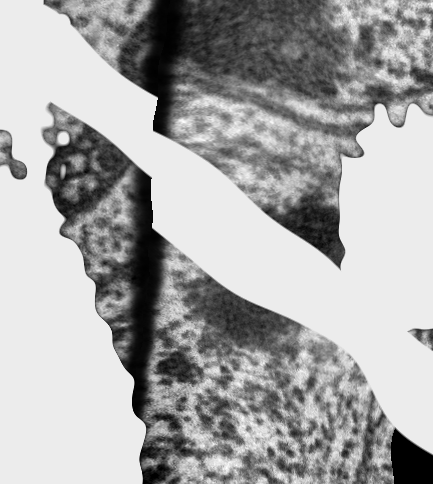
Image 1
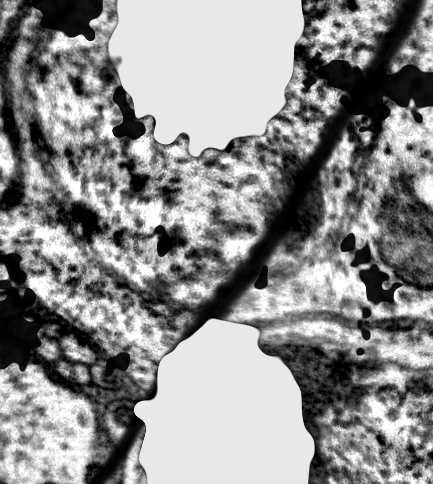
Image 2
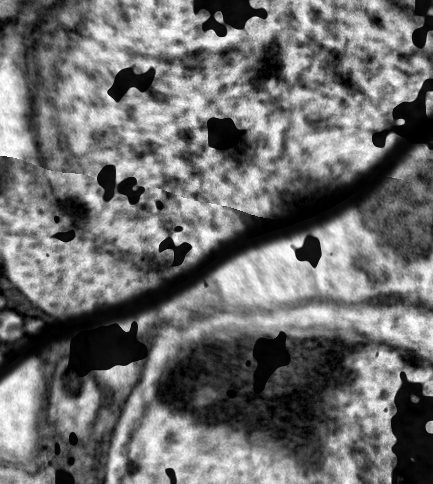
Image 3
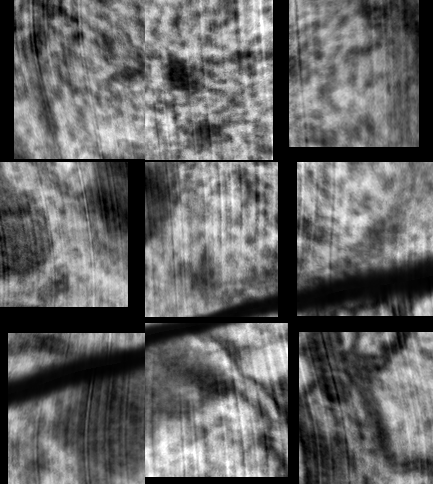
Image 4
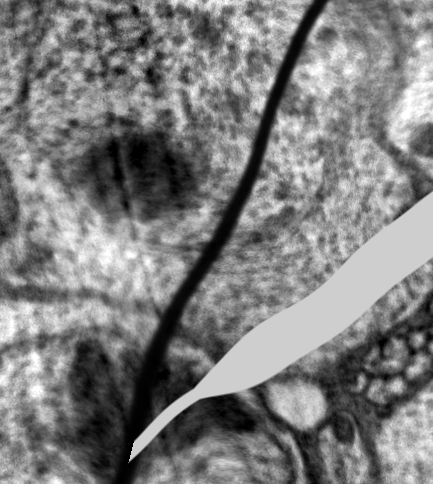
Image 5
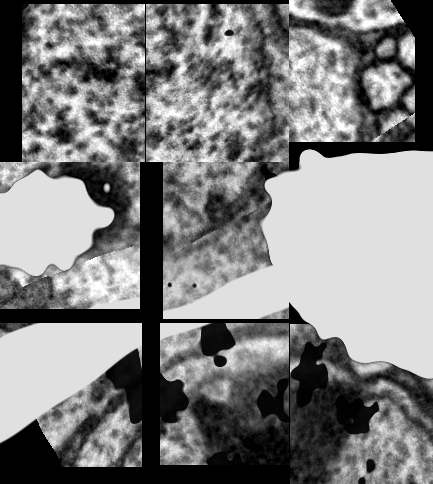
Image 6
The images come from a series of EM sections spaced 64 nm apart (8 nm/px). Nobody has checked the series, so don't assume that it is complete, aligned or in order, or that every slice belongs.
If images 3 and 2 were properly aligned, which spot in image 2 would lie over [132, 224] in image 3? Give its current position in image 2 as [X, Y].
[133, 241]

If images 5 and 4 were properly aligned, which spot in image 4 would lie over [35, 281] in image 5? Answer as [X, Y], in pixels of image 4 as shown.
[47, 301]

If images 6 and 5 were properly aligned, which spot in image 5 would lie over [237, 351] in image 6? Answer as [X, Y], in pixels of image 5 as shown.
[142, 320]

